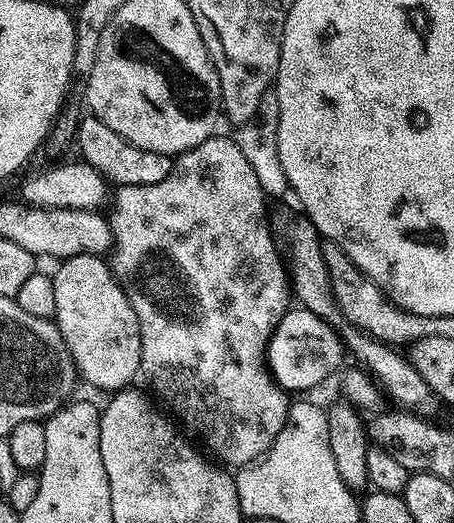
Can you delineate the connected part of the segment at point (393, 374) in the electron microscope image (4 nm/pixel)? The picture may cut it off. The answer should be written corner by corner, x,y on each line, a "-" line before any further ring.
301,215
299,219
289,229
289,253
293,256
293,271
291,267
291,293
302,305
304,312
310,318
318,317
321,321
326,321
339,336
345,340
345,345
349,348
349,353
354,357
356,364
375,382
375,385
382,394
385,393
394,401
394,406
405,411
412,411
417,415
428,414
428,409
435,405
433,392
427,387
423,375
415,371
412,361
408,356
401,357
396,348
392,345
384,345
370,337
362,329
356,329
352,323
343,315
343,311
337,305
337,300
331,287
331,275
327,271
327,263
323,259
321,242
323,240
317,228
310,223
308,217

